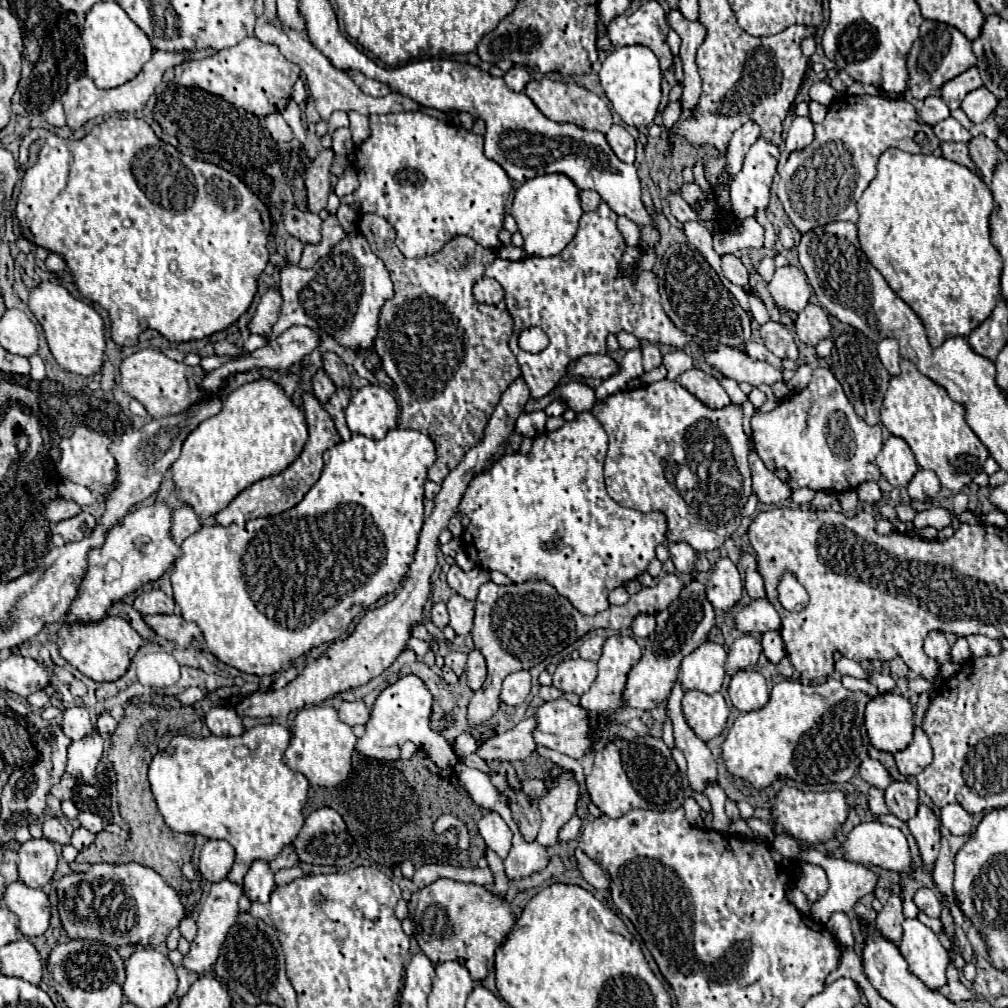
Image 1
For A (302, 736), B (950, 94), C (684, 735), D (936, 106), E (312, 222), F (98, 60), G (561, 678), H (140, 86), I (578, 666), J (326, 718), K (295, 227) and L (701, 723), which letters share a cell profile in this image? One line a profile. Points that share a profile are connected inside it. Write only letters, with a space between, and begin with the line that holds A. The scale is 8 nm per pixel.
A J
B
C
D
E K
F
G I
H
L

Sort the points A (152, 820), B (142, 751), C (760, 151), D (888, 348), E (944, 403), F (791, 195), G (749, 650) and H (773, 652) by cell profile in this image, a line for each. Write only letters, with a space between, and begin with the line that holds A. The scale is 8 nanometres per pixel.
A B
C
D
E
F
G
H

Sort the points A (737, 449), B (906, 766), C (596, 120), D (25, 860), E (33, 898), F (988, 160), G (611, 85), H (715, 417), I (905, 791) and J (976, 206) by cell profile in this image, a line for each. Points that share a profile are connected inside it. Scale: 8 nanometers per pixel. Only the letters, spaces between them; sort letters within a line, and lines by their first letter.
A H
B
C
D
E
F
G
I
J

